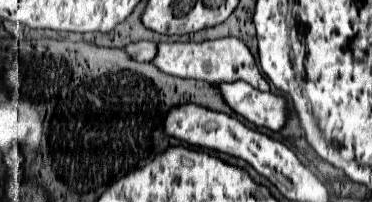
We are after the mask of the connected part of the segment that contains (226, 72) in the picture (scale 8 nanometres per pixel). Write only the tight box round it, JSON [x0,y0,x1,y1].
[153,38,269,92]

